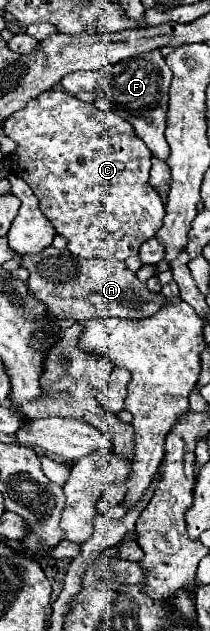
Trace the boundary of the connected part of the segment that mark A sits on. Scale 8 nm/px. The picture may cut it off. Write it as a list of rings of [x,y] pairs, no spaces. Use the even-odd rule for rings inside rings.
[[[55,247],[43,249],[39,255],[23,255],[23,267],[29,269],[31,277],[27,281],[29,291],[41,299],[49,311],[57,319],[71,319],[71,321],[89,321],[89,319],[107,319],[107,317],[121,317],[121,319],[145,319],[155,315],[159,309],[167,305],[167,297],[161,293],[151,293],[145,283],[139,283],[137,275],[127,269],[121,261],[107,261],[107,259],[81,259],[71,255],[67,249],[59,251]]]

